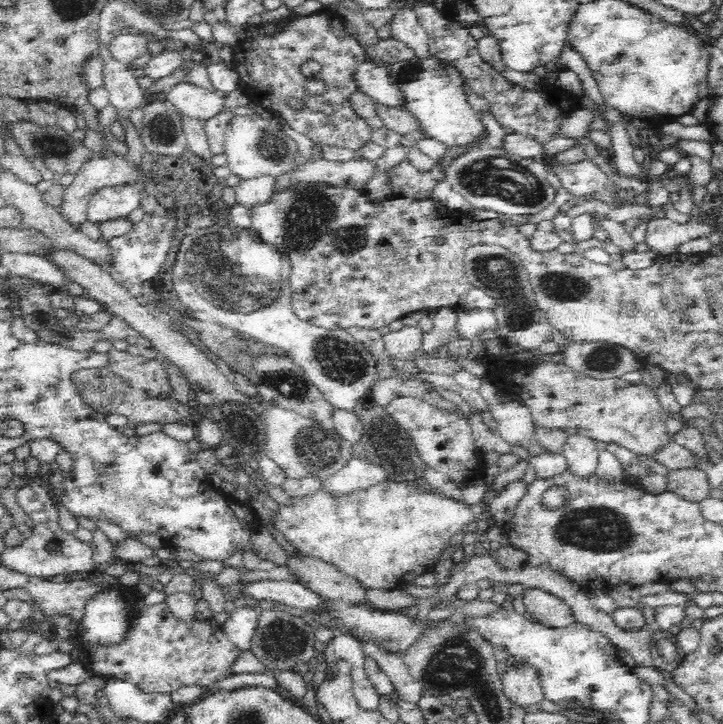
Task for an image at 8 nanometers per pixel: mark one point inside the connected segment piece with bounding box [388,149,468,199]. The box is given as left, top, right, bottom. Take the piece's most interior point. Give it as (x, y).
(406, 180)

